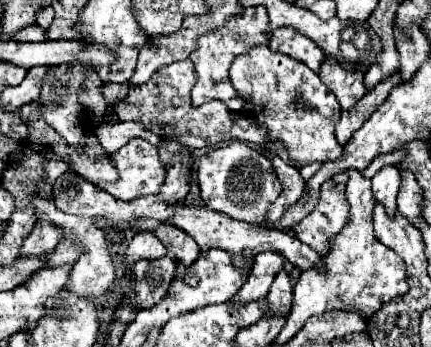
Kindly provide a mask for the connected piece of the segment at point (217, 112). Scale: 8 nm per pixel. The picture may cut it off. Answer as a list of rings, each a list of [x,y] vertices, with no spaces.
[[[183,59],[183,61],[175,61],[168,66],[162,67],[159,72],[151,77],[151,81],[137,85],[137,93],[127,93],[127,99],[123,103],[117,103],[115,113],[121,121],[135,121],[141,123],[147,131],[153,131],[159,137],[171,137],[175,133],[175,139],[185,145],[185,147],[195,147],[195,149],[203,149],[203,147],[215,147],[217,143],[225,141],[225,139],[243,139],[243,141],[251,141],[261,145],[265,141],[265,129],[257,125],[257,121],[251,121],[243,115],[239,115],[239,119],[231,119],[231,112],[225,107],[222,101],[214,100],[201,107],[191,107],[191,87],[195,85],[195,67],[191,63],[191,59]]]

